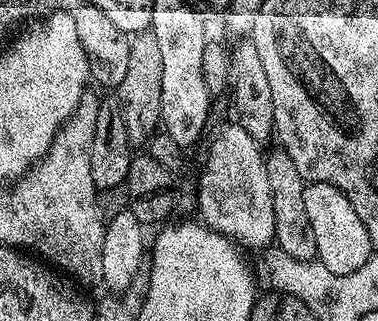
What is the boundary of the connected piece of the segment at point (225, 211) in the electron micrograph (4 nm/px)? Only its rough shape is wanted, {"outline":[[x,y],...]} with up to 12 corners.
{"outline":[[212,139],[198,179],[206,227],[248,249],[274,241],[259,142]]}

